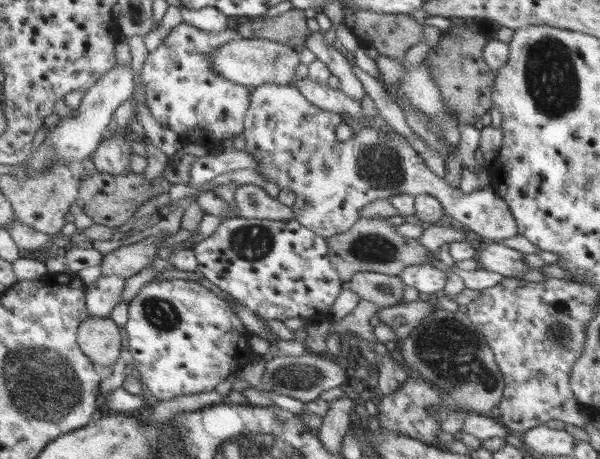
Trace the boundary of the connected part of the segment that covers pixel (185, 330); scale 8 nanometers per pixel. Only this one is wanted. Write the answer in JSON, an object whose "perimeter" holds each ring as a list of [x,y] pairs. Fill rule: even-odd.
{"perimeter":[[[154,279],[126,304],[127,350],[148,391],[159,399],[208,393],[248,362],[250,333],[224,298],[194,281]]]}

